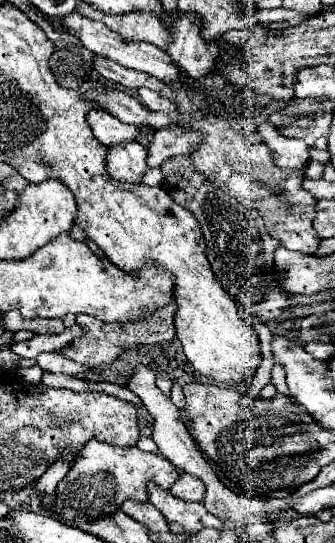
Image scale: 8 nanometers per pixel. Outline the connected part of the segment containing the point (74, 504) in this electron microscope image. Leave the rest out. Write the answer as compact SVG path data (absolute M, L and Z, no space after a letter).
M91 438L77 454L69 469L68 480L63 480L63 490L57 490L55 498L49 498L49 502L43 504L53 510L49 512L53 518L67 526L77 526L79 522L93 522L113 516L125 500L145 502L149 480L155 480L161 488L167 490L167 486L177 480L177 474L179 470L161 454L141 452L137 446L121 448Z

